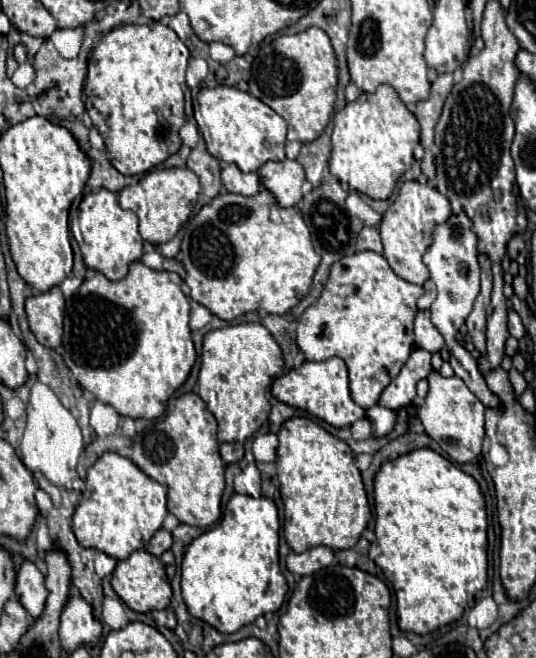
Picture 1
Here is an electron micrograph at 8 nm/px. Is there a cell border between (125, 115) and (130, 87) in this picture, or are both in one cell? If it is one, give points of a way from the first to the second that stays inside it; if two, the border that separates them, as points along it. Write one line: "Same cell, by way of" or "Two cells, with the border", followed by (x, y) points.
Same cell, by way of (128, 101)

